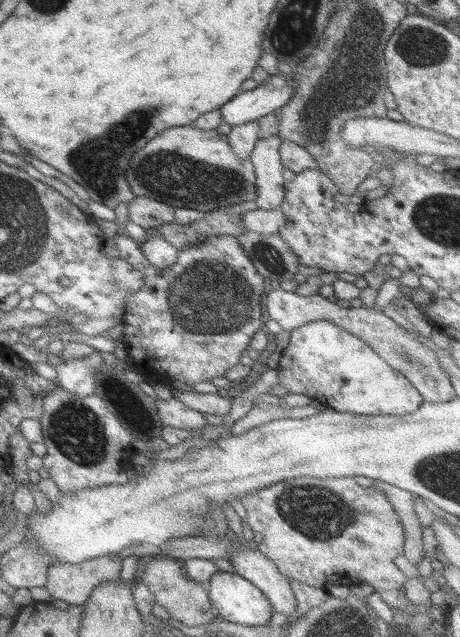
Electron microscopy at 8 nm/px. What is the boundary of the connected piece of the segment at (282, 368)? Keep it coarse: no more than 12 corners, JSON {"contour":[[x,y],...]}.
{"contour":[[331,321],[291,332],[277,384],[337,412],[399,417],[423,396]]}

